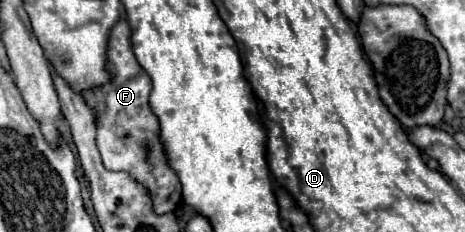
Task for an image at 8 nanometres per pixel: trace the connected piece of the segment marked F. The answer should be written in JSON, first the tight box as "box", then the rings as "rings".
{"box":[82,16,182,214],"rings":[[[122,16],[108,36],[106,70],[110,74],[110,82],[84,90],[82,98],[96,118],[96,144],[104,166],[108,170],[128,170],[132,178],[136,178],[136,182],[148,186],[154,194],[156,214],[168,214],[182,204],[182,186],[178,176],[166,164],[164,150],[158,140],[158,120],[148,106],[152,82],[132,52],[130,36],[132,30]]]}

